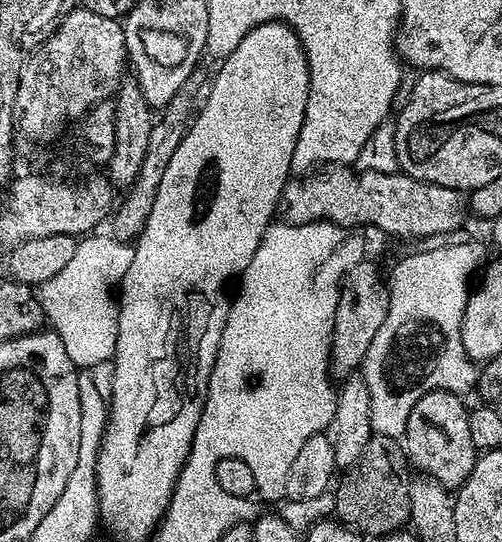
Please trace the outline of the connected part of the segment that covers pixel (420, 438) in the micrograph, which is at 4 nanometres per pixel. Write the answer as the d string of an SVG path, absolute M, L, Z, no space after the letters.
M433 391L424 393L416 405L412 405L412 413L408 413L408 425L404 436L406 458L415 472L436 480L447 489L457 489L464 481L468 481L468 473L476 465L480 452L472 443L472 432L468 429L470 411L465 407L463 396L453 395L450 391Z

